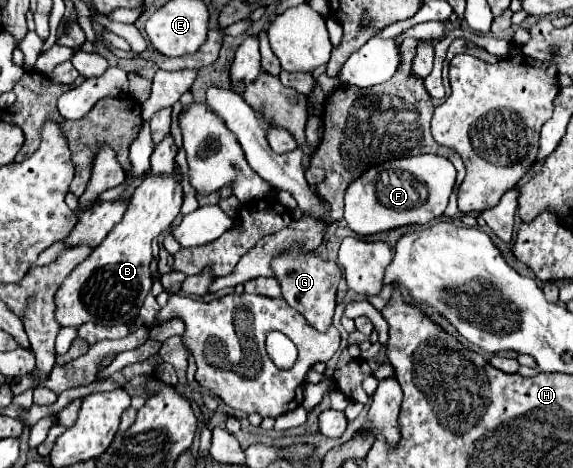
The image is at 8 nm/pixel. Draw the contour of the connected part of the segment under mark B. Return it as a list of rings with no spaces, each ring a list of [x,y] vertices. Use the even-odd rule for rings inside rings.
[[[177,171],[147,175],[141,185],[131,195],[131,203],[123,219],[111,229],[111,233],[101,241],[93,253],[73,269],[73,273],[63,281],[57,291],[55,303],[57,321],[65,325],[79,327],[87,321],[101,325],[121,325],[131,323],[143,305],[153,279],[149,273],[151,263],[151,241],[179,215],[183,205],[183,187],[177,179]]]

